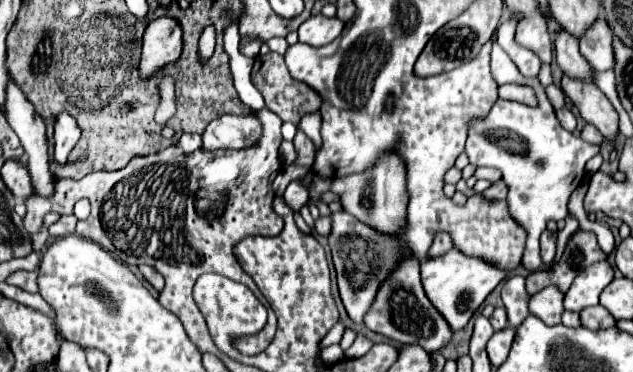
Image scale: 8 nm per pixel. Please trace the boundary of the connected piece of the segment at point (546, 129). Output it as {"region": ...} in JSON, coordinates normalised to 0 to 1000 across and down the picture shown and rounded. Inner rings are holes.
{"region":[[[831,210],[831,226],[847,242],[850,285],[837,290],[821,274],[784,269],[774,306],[746,333],[736,376],[736,414],[749,446],[777,446],[793,457],[793,478],[803,500],[803,570],[831,618],[825,715],[834,731],[847,731],[856,720],[850,656],[853,629],[863,618],[869,591],[882,597],[900,575],[900,522],[916,500],[913,489],[923,473],[926,435],[938,425],[948,398],[910,371],[885,339],[859,231],[850,226],[850,210]]]}

